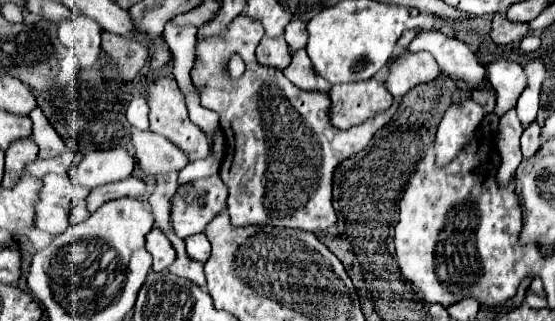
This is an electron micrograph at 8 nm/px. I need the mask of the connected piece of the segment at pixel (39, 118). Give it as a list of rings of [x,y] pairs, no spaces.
[[[35,107],[29,113],[33,121],[33,141],[39,145],[39,157],[49,159],[55,155],[61,155],[67,149],[67,143],[61,139],[61,135],[55,131],[55,127],[47,121],[43,111]]]

